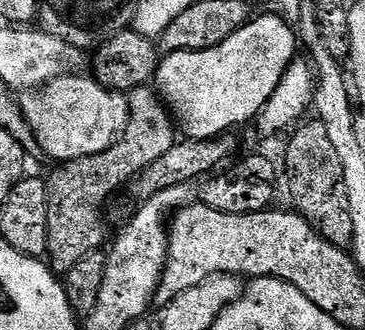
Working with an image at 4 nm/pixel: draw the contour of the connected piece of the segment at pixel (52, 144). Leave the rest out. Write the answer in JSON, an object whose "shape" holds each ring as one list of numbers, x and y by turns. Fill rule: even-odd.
{"shape":[[92,76,69,77,56,78,46,86,19,94,21,111,42,153,54,158,57,164,111,148,121,137,127,121,127,102,120,93,99,85]]}

